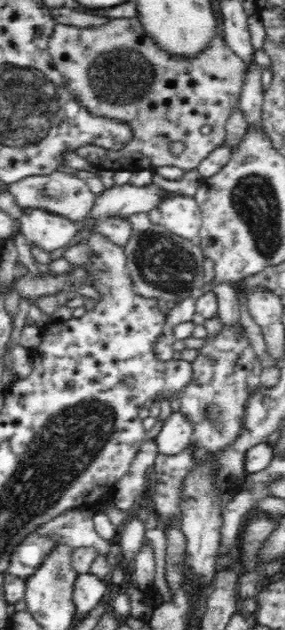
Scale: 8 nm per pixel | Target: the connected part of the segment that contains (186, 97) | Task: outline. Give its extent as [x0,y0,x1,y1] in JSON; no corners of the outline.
[48,18,246,172]

